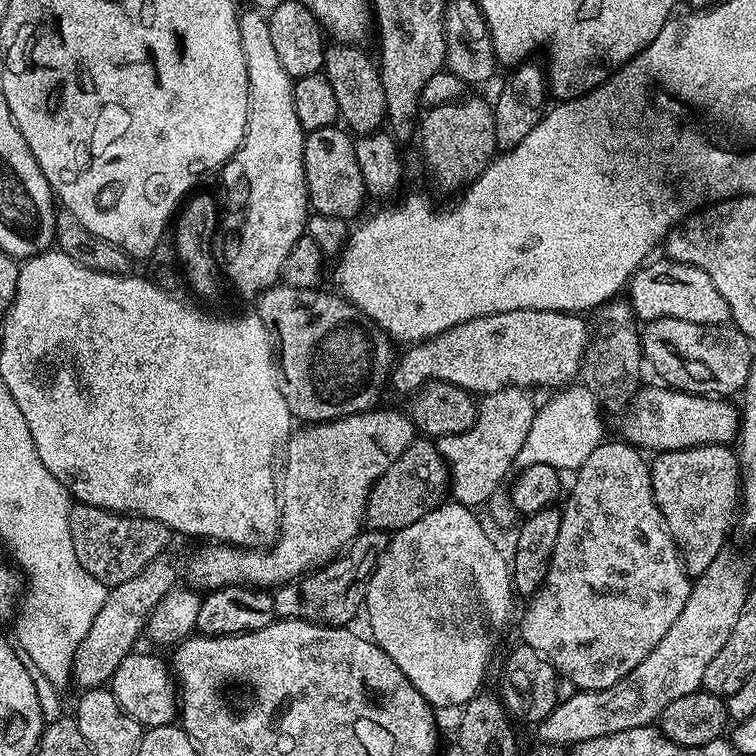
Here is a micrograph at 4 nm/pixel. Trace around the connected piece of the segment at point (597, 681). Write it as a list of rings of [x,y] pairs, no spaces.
[[[601,442],[594,450],[594,454],[590,454],[590,458],[586,458],[584,465],[575,473],[576,481],[572,484],[572,493],[569,494],[568,501],[566,501],[566,496],[562,504],[558,542],[554,546],[550,570],[535,596],[527,601],[528,609],[524,612],[523,643],[542,653],[552,663],[552,667],[556,669],[557,673],[563,679],[565,676],[573,684],[571,687],[581,692],[606,690],[617,684],[622,678],[626,678],[626,674],[633,672],[644,661],[646,654],[650,654],[650,650],[654,650],[654,646],[658,646],[658,642],[662,642],[666,630],[670,630],[670,626],[674,626],[678,614],[682,614],[682,606],[686,606],[686,598],[690,598],[690,590],[693,585],[693,581],[684,568],[684,561],[680,559],[680,552],[676,549],[674,538],[654,502],[652,469],[649,461],[647,459],[644,461],[645,453],[627,442],[608,443]]]

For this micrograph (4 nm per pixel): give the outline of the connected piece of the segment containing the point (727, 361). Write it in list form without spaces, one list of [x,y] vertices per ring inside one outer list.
[[[658,318],[657,320],[649,320],[643,325],[640,332],[640,350],[643,359],[661,376],[663,383],[670,388],[678,388],[682,392],[694,392],[697,394],[707,394],[712,398],[728,398],[733,394],[731,392],[739,393],[743,389],[744,384],[748,381],[750,374],[750,366],[754,363],[754,356],[752,356],[752,348],[754,348],[753,341],[748,339],[742,329],[736,327],[735,324],[729,322],[727,324],[699,324],[698,322],[686,322],[682,318]]]

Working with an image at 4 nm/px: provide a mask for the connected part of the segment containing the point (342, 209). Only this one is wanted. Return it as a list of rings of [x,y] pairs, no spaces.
[[[343,127],[323,128],[305,135],[304,169],[308,183],[308,203],[312,212],[337,216],[343,220],[361,215],[360,207],[366,199],[364,179],[362,170],[358,170],[358,158],[354,158],[353,137]]]

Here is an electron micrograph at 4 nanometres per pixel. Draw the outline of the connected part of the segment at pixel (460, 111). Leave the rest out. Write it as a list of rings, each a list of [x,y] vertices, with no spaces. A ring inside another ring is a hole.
[[[468,94],[459,100],[448,100],[442,106],[428,108],[419,117],[420,148],[433,178],[442,187],[463,189],[477,180],[497,155],[492,110],[489,101],[487,104],[482,97]]]

